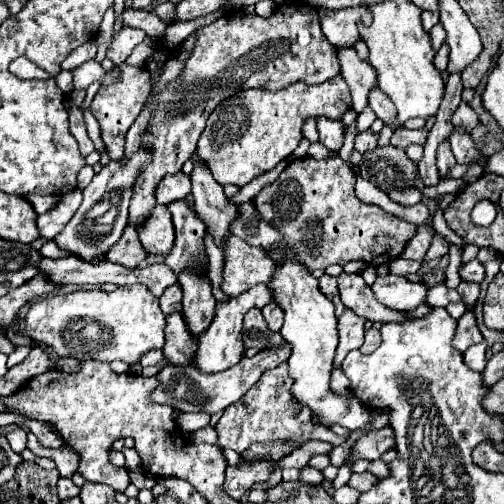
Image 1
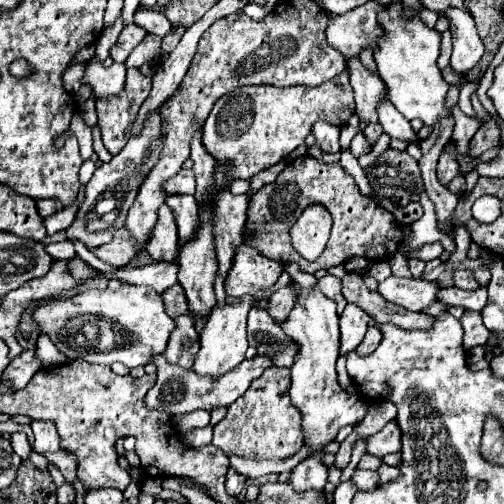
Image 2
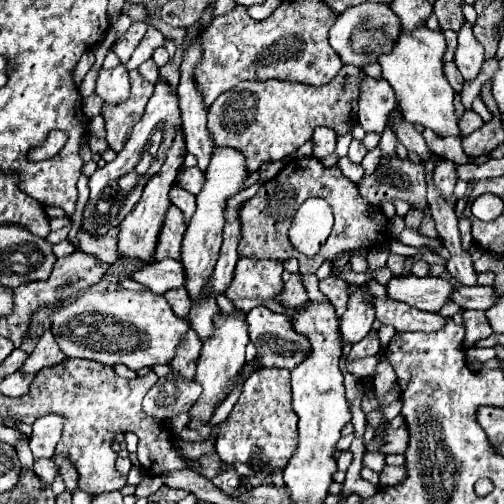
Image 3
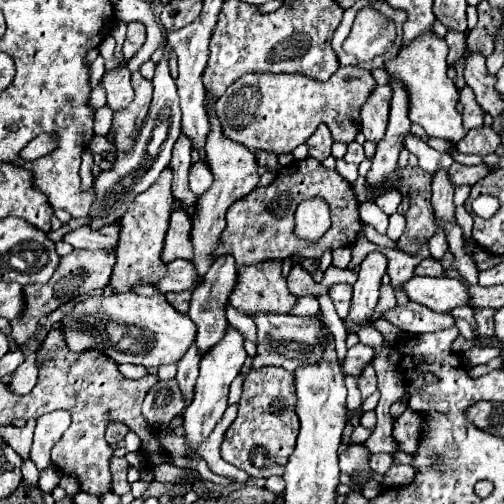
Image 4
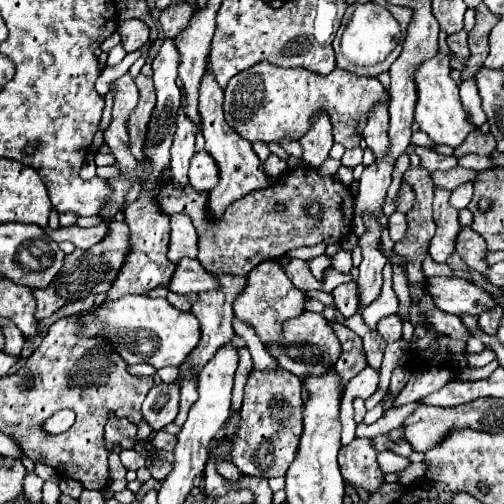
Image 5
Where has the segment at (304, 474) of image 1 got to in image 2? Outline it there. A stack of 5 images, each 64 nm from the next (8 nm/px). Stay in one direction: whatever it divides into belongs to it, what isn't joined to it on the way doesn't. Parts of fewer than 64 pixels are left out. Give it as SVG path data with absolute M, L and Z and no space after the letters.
M296 284L296 290L300 294L300 300L292 308L290 316L282 322L284 332L298 342L300 352L290 368L292 386L290 386L290 398L292 404L302 414L302 432L304 432L304 446L310 450L310 454L290 472L288 484L296 488L296 492L316 490L324 492L324 486L328 482L328 470L330 466L324 464L324 446L336 440L336 434L346 424L359 423L364 416L364 404L358 396L348 396L346 390L338 382L336 374L336 360L340 354L340 332L338 332L338 314L336 304L328 300L318 288L312 292L302 290Z

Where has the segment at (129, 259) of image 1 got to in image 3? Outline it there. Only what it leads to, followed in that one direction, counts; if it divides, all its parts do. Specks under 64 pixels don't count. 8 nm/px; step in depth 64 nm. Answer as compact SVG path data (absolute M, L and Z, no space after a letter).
M82 228L76 234L80 250L90 252L104 262L116 262L118 260L116 258L118 256L116 254L116 236L118 236L118 228L108 230L104 236L88 236L88 232L84 232Z

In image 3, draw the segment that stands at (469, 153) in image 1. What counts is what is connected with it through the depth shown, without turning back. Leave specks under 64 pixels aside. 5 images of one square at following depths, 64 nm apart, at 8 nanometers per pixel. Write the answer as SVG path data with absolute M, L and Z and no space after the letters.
M470 108L470 110L466 110L462 116L460 116L460 120L458 120L458 126L460 126L460 130L464 130L462 134L464 136L468 136L468 134L472 134L474 130L478 130L480 126L484 124L484 120Z

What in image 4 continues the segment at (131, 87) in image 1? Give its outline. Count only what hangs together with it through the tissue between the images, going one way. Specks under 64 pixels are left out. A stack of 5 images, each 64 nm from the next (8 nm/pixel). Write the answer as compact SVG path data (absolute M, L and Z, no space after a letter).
M140 72L132 74L132 86L136 92L134 102L126 110L114 114L114 120L112 120L114 146L120 152L132 150L132 144L140 134L140 124L144 122L144 116L148 114L148 108L152 102L152 82L146 80Z

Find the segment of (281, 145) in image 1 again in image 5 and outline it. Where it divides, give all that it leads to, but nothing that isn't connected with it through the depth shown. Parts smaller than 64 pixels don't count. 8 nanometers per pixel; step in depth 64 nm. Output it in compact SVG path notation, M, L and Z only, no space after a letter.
M268 60L236 74L224 92L226 122L248 142L278 142L286 134L298 140L310 128L308 120L312 112L324 108L332 118L334 140L348 150L360 144L372 106L388 106L388 92L378 78L360 78L340 68L328 76L320 76L306 68L276 68L276 64L268 64Z

